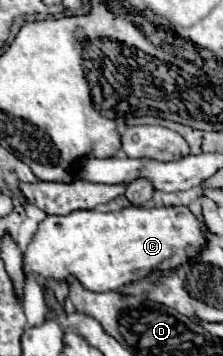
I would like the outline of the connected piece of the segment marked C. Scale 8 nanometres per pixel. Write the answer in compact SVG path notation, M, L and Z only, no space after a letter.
M126 207L122 211L74 211L66 217L46 217L40 221L34 239L22 253L24 273L36 279L72 281L76 279L84 289L94 293L116 291L126 283L146 277L152 271L172 271L198 255L206 243L206 225L196 219L186 207Z

